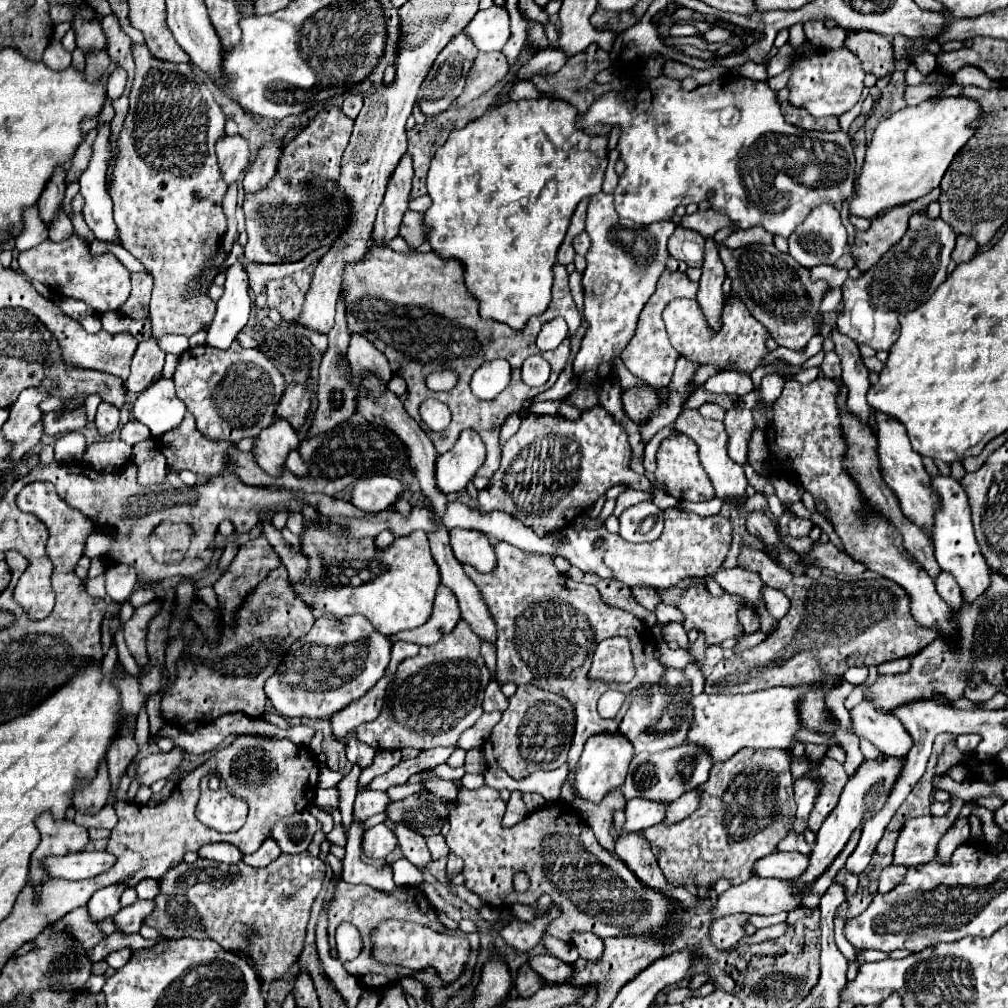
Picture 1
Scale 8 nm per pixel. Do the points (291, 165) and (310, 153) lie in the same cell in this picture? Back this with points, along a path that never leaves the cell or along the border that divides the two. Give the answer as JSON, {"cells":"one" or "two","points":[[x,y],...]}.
{"cells":"one","points":[[301,160]]}

